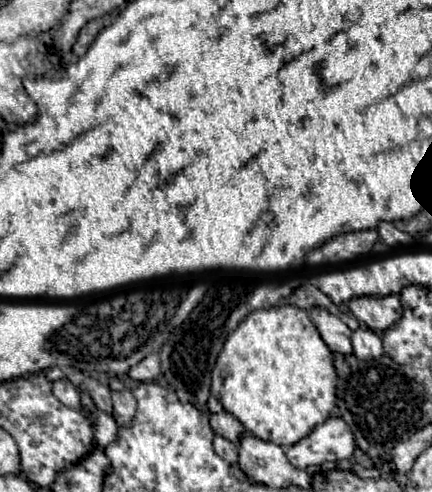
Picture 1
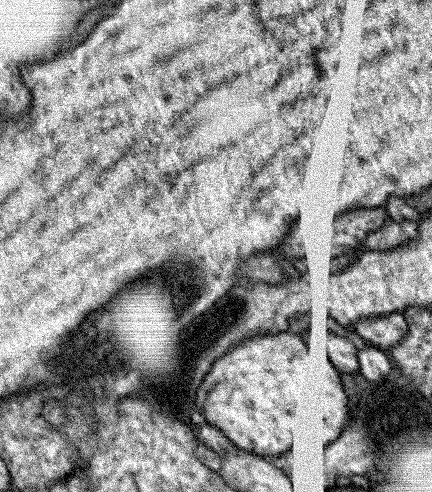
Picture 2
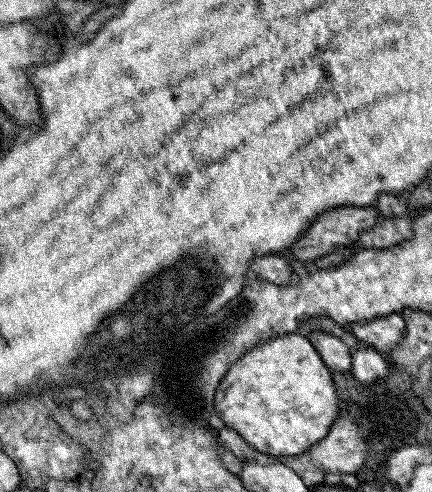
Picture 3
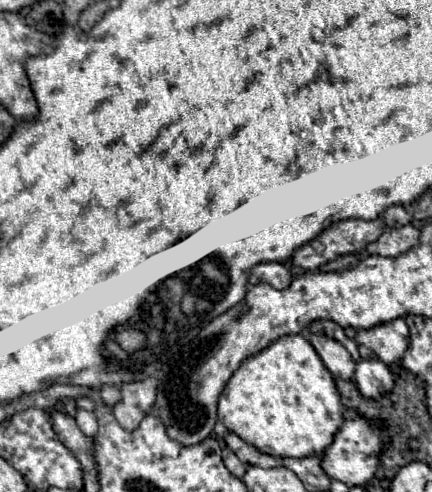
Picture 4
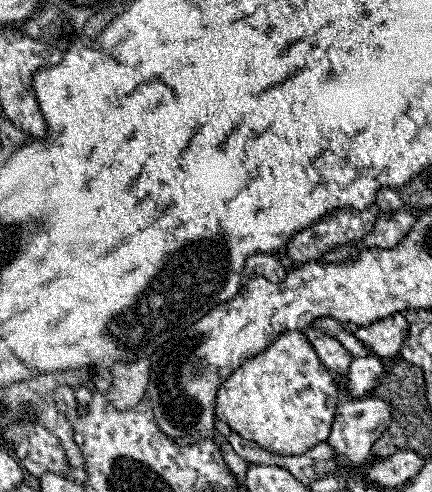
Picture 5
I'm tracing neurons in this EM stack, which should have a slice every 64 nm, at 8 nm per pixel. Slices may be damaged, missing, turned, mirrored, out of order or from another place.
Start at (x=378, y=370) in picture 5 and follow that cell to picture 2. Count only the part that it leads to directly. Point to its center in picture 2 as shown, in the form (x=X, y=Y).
(x=374, y=364)

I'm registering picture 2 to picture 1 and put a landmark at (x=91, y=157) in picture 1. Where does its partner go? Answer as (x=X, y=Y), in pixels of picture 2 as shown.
(x=79, y=141)

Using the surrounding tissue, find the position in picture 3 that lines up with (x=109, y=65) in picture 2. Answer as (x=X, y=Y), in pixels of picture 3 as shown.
(x=114, y=66)

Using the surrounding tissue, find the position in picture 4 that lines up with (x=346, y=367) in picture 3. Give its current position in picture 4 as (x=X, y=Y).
(x=349, y=374)

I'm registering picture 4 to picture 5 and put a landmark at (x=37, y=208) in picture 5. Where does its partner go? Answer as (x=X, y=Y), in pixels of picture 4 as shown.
(x=32, y=198)

